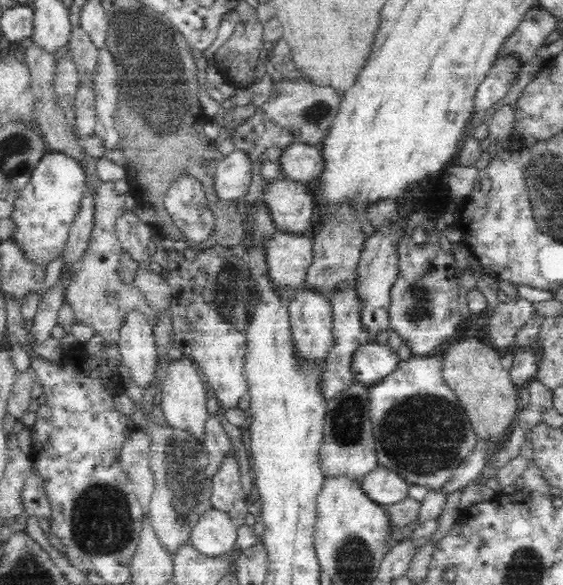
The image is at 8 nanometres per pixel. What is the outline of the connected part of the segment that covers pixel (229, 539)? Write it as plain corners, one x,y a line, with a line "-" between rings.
215,508
205,512
191,532
190,544
199,556
212,558
235,546
235,525
229,516

